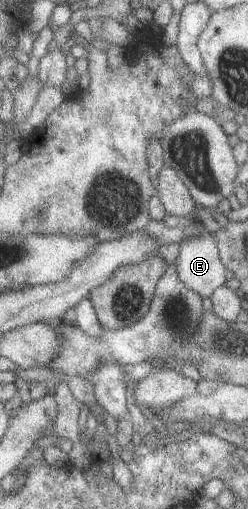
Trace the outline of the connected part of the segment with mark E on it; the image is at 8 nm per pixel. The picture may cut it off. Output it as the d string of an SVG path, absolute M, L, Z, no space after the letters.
M200 232L179 244L179 255L175 259L177 274L192 291L198 292L202 298L205 298L216 288L225 285L228 269L221 261L217 241L210 232Z

